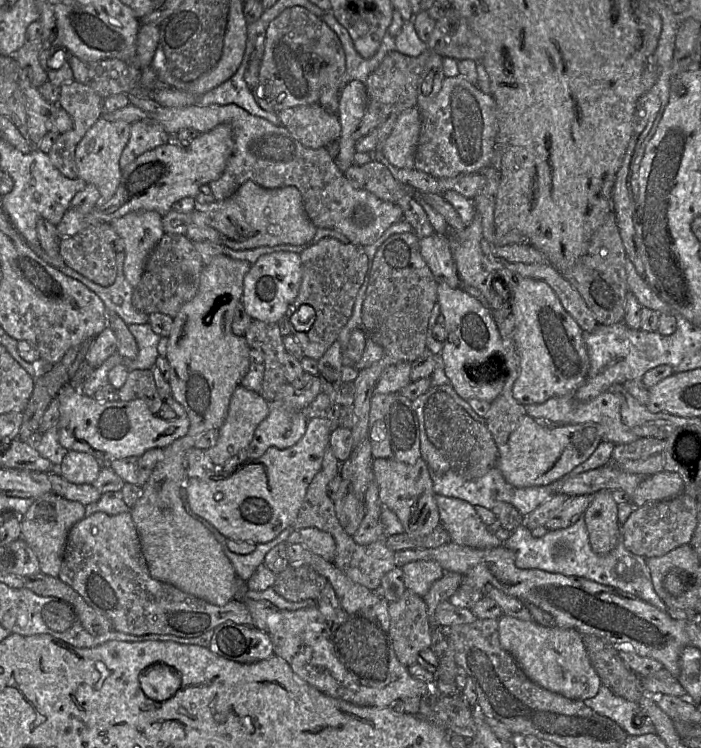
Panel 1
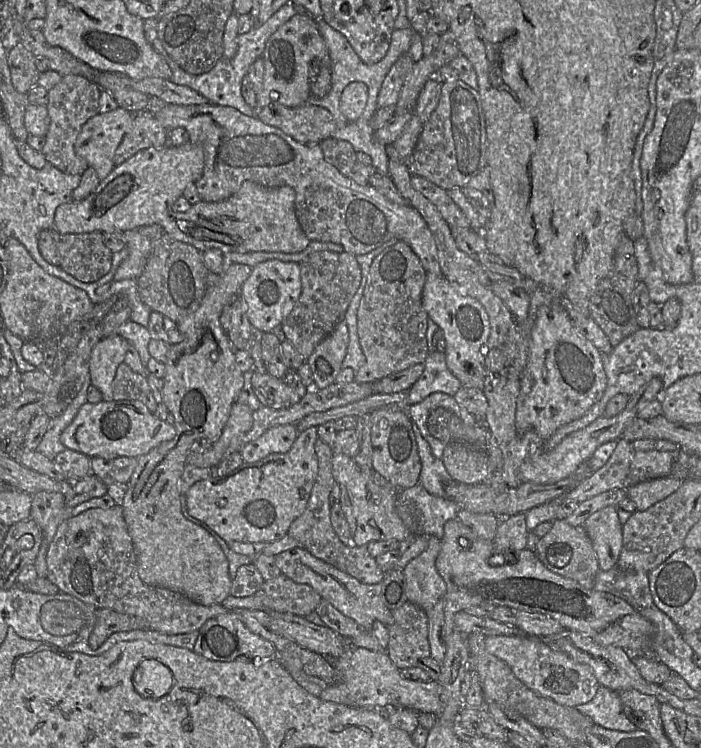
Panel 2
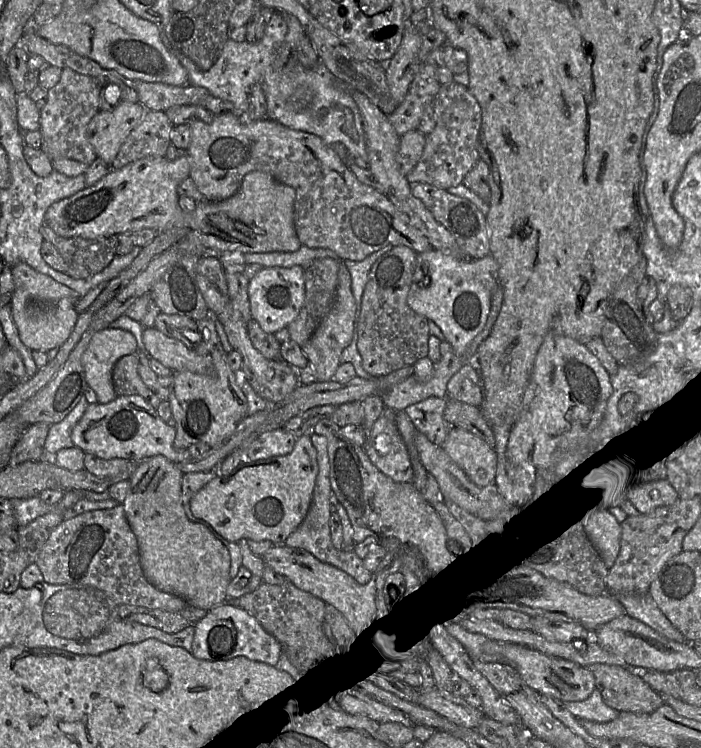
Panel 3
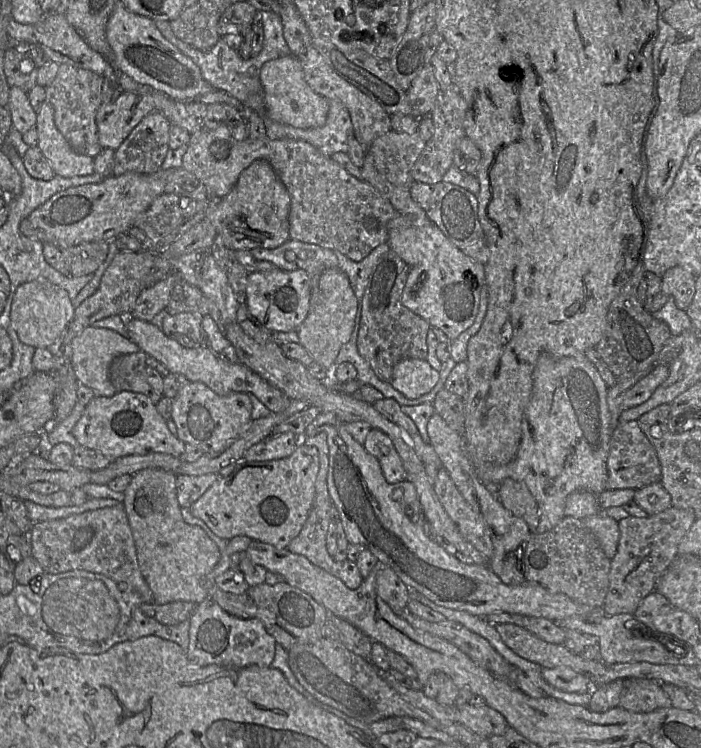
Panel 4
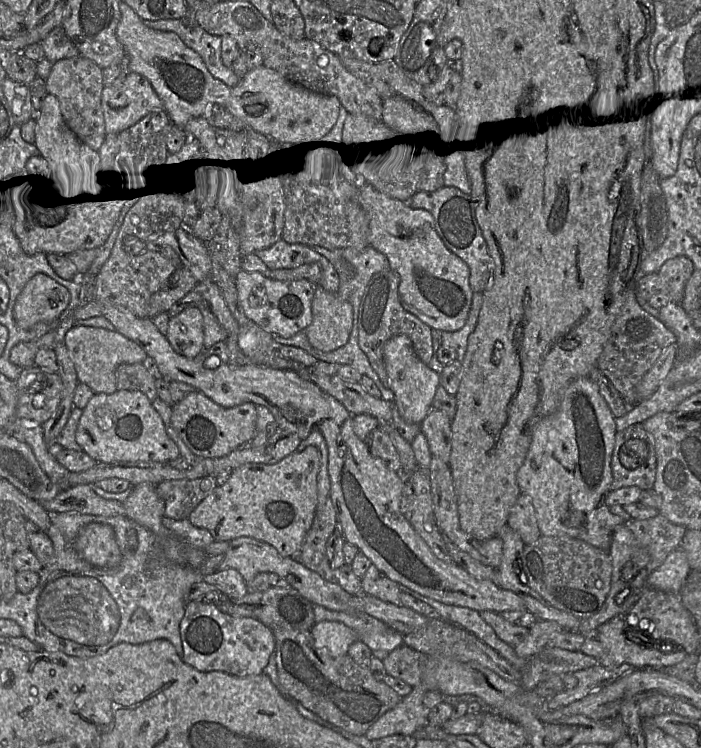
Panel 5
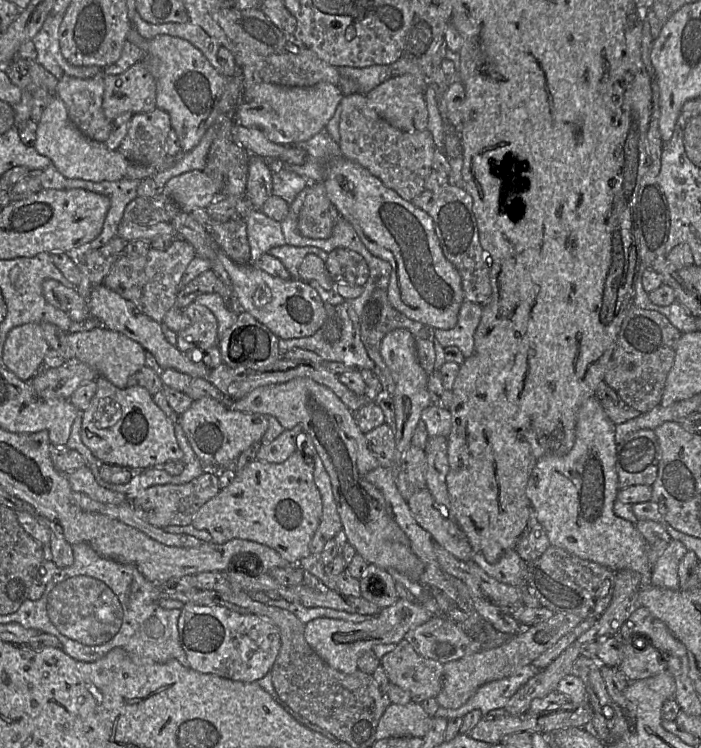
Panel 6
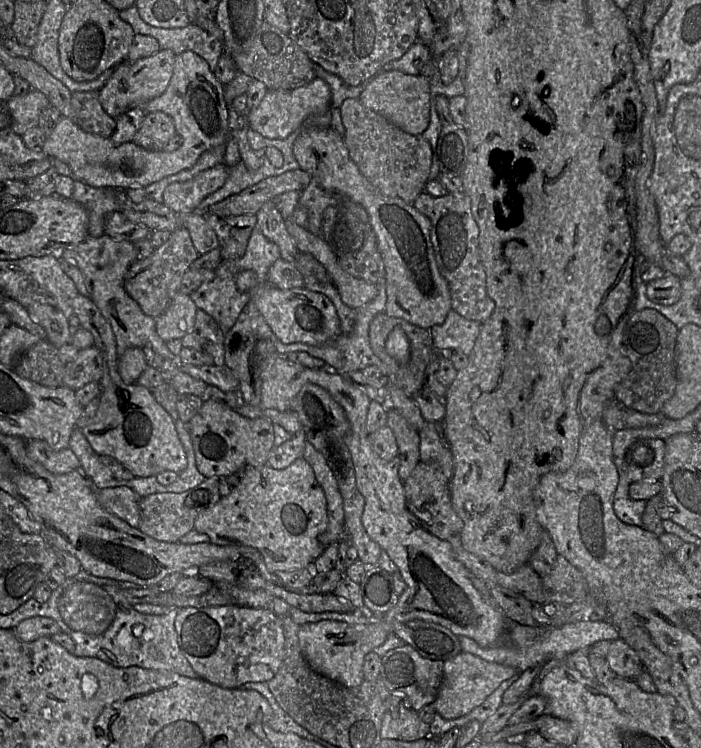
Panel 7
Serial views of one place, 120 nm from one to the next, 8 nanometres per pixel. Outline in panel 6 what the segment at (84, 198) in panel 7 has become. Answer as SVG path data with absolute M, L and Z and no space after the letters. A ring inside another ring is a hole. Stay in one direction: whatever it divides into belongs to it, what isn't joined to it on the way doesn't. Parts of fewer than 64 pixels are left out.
M123 178L118 181L92 182L82 179L66 179L65 189L84 189L107 196L110 199L110 208L106 215L103 228L89 244L76 250L95 250L107 244L117 236L119 224L126 206L137 197L137 188L141 180Z

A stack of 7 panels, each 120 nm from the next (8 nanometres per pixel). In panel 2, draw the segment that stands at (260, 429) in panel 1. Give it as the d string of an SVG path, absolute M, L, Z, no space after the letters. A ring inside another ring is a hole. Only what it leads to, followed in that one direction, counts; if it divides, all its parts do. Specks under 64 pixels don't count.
M295 424L274 426L244 445L239 452L244 463L257 462L272 453L287 453L299 433Z

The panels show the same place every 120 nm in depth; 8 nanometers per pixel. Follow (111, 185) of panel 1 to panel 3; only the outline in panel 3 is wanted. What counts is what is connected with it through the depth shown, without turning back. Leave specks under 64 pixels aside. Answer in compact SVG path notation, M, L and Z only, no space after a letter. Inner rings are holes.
M121 101L111 110L100 110L90 120L87 129L86 137L92 145L97 157L105 161L111 168L111 164L117 156L117 153L130 134L130 132L140 123L143 119L147 109L140 104Z

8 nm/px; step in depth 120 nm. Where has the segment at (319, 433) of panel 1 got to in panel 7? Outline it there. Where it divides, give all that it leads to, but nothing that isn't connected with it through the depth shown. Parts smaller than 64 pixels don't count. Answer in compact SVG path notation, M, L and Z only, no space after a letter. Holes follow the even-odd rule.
M300 457L288 467L278 470L268 465L245 467L239 484L227 496L210 509L201 512L194 529L209 536L211 543L218 546L242 545L257 549L270 573L292 571L311 567L323 552L318 536L327 528L328 517L324 492L316 481L312 467Z

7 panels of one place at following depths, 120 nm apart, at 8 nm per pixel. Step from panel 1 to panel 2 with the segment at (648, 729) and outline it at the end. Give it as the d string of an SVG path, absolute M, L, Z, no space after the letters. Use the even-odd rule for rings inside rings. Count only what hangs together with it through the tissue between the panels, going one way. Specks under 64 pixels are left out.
M599 685L595 696L589 702L579 704L575 708L603 728L621 732L638 730L625 715L619 692L603 685Z

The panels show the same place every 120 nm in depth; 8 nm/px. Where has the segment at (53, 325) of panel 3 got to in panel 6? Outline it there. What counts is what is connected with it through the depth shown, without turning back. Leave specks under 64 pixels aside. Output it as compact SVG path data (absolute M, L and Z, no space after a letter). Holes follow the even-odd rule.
M47 279L42 284L42 291L46 301L68 313L73 322L91 317L88 301L76 289L69 289L56 280Z

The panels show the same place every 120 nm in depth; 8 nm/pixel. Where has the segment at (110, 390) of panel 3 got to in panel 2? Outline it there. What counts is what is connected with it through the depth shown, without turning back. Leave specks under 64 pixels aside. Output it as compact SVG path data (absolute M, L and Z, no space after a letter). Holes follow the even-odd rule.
M113 334L102 338L93 348L89 361L91 385L102 394L102 401L113 401L113 381L118 366L124 362L130 343Z

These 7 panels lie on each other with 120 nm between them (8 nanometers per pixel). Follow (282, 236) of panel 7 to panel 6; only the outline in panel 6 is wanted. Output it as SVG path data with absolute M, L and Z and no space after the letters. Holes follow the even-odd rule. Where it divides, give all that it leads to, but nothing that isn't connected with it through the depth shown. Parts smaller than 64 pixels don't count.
M253 155L249 158L246 181L246 197L254 209L260 207L273 195L271 169L266 160Z

